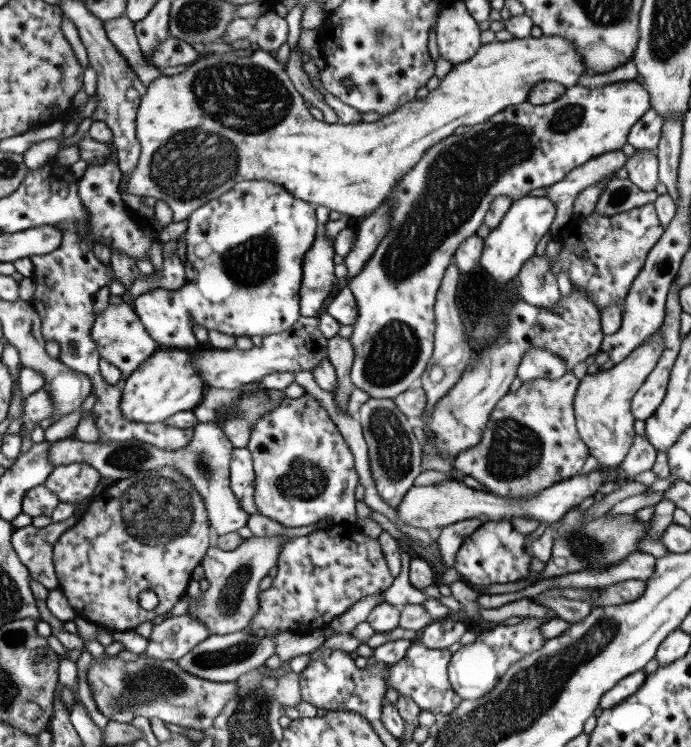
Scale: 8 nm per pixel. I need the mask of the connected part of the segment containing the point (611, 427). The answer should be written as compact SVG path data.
M657 329L652 332L637 348L634 348L621 362L605 371L586 375L578 382L573 401L575 426L579 438L586 444L588 454L598 462L597 469L621 480L619 466L627 454L634 437L634 418L630 411L631 397L643 384L645 377L653 370L664 349L664 336Z

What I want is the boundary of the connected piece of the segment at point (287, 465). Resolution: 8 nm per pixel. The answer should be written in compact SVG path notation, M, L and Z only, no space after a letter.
M304 392L298 398L281 399L272 411L266 412L252 424L245 447L252 458L253 504L257 514L265 515L283 528L300 528L331 519L335 530L356 520L354 492L358 482L353 469L353 456L325 409L311 395Z

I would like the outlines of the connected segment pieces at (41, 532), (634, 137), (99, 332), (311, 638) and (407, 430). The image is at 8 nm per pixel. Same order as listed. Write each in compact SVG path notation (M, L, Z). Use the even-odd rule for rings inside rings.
M89 496L87 500L81 500L76 504L74 514L57 524L50 523L44 528L33 526L12 529L10 543L17 559L27 568L28 575L40 582L47 590L57 588L58 580L55 576L52 562L52 548L57 538L79 521L85 509L93 500Z
M647 109L629 129L626 143L638 152L655 150L664 119Z
M112 300L103 311L94 315L94 321L90 328L90 337L95 343L95 350L100 358L113 364L122 372L122 377L114 384L120 391L124 388L125 379L130 372L139 367L143 360L157 348L157 344L143 328L141 321L128 303Z
M320 630L309 631L301 634L293 634L290 631L283 631L277 635L272 635L275 643L275 656L279 660L289 660L293 656L309 654L315 651L321 643L325 643L325 636Z
M369 397L361 404L358 411L377 496L383 500L383 503L397 509L401 498L407 493L407 489L412 487L413 480L421 471L419 444L411 429L412 422L397 408L393 399Z

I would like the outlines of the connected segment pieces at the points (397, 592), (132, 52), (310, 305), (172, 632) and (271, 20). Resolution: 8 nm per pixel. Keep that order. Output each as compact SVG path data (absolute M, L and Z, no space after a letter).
M405 548L399 551L401 559L401 571L394 578L393 582L382 592L384 594L384 602L399 607L402 604L422 604L426 601L426 596L422 591L411 586L408 580L408 563L410 562L410 554L407 554Z
M121 16L102 22L106 38L113 47L125 58L127 64L137 76L137 79L147 87L149 83L162 76L155 67L148 67L143 60L135 38L134 23L127 17Z
M317 224L316 232L313 239L313 242L310 244L310 247L304 252L302 258L302 277L301 277L301 284L299 289L299 314L304 317L315 316L317 314L317 310L324 306L328 301L329 298L333 295L336 291L336 288L339 286L337 284L337 280L335 279L335 275L333 275L333 258L334 250L332 247L332 240L328 239L325 236L325 229L323 228L324 225Z
M186 613L179 616L166 615L159 624L153 626L147 639L144 654L149 658L176 661L186 652L189 652L193 646L197 646L199 642L209 638L210 635L203 623L194 616L189 616Z
M269 11L254 20L253 33L253 48L273 54L286 42L288 29L284 18Z

